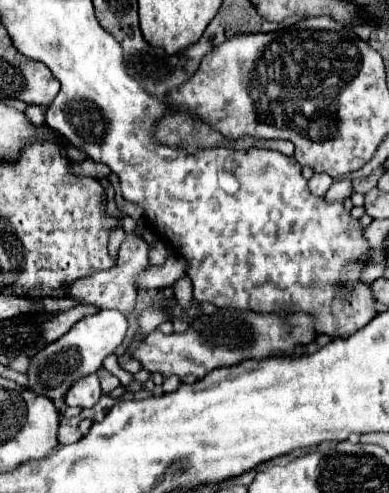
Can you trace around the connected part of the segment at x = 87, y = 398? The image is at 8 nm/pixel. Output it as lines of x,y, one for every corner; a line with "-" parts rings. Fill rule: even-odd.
87,374
85,378
77,380
65,394
67,406
79,406
79,408
93,408
97,400
101,398
99,378
97,374

